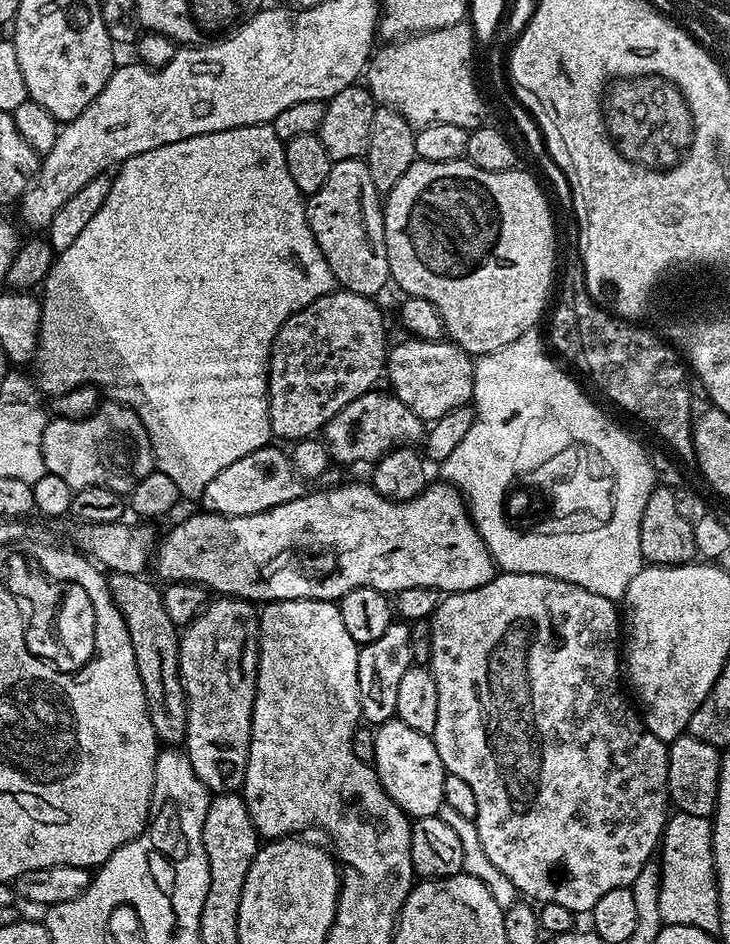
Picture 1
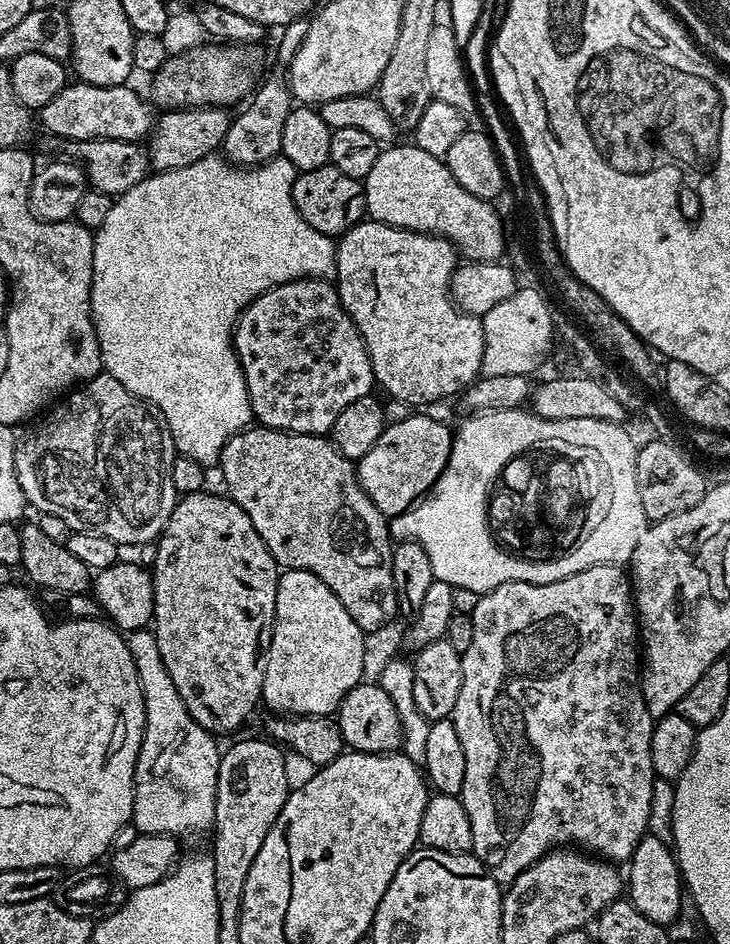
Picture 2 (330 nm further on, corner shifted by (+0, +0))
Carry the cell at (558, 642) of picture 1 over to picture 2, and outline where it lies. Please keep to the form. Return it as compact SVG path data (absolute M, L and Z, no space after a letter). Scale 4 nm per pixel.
M599 564L590 566L578 574L570 574L561 580L545 584L511 580L483 593L473 604L470 619L472 637L463 649L468 655L468 660L460 658L462 676L468 676L468 680L462 680L464 692L458 690L460 708L454 706L450 719L454 727L460 724L458 742L462 744L462 754L468 752L466 760L468 784L462 782L458 798L464 804L466 814L470 818L471 855L481 860L489 873L500 882L515 880L531 864L549 855L550 850L557 846L572 846L568 844L581 844L582 847L597 852L592 854L608 862L616 862L614 860L628 862L640 840L648 832L652 787L658 778L656 771L652 769L654 718L644 701L642 676L638 671L638 644L636 648L638 613L629 573L619 564Z

